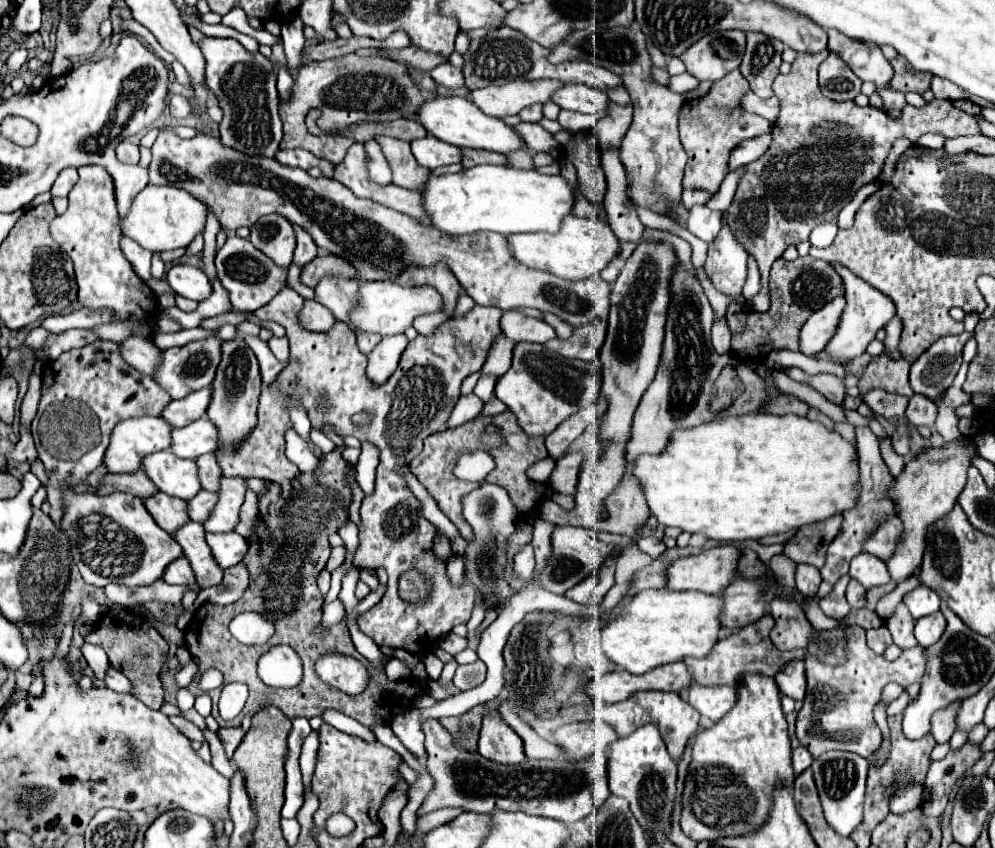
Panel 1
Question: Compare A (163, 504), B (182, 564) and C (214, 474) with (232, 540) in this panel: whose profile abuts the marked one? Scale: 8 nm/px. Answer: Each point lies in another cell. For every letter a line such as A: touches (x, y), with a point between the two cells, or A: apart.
A: apart
B: apart
C: apart

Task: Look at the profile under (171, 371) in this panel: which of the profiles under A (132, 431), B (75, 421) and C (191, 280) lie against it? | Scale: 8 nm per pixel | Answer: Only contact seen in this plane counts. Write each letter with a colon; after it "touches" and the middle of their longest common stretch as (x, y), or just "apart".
A: apart
B: touches (161, 387)
C: apart

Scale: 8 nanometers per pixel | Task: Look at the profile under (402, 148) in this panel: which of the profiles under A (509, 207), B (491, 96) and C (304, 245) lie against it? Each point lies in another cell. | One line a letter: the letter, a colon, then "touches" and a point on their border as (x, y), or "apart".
A: touches (423, 181)
B: apart
C: apart

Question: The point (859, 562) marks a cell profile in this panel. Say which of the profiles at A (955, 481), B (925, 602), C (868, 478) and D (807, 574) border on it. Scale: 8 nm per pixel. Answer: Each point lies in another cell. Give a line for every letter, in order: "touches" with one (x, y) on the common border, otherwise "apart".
A: touches (887, 570)
B: apart
C: touches (851, 559)
D: apart

